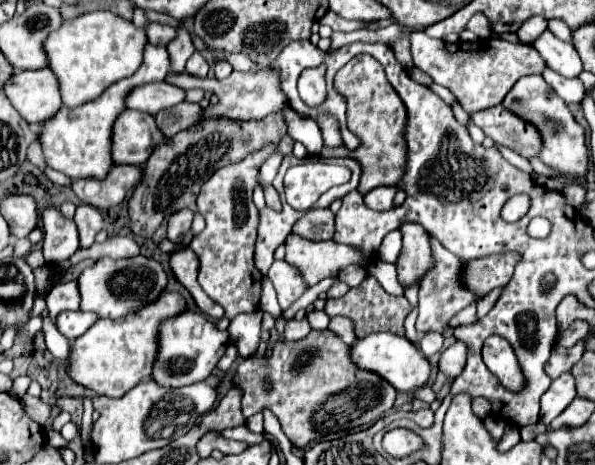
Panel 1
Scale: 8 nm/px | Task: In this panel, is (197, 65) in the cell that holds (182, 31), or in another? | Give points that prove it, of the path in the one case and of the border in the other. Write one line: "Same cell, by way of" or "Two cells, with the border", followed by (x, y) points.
Two cells, with the border (186, 71), (186, 63), (189, 61), (189, 58), (196, 51)

